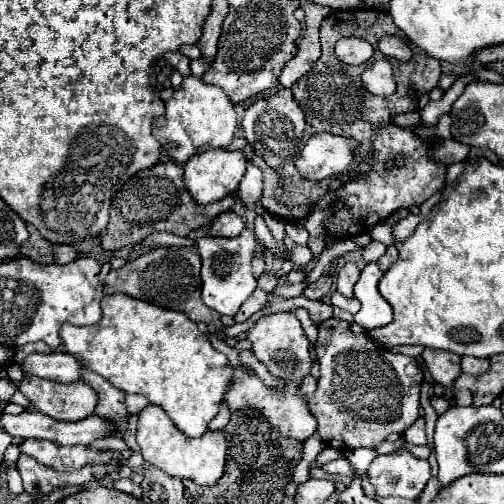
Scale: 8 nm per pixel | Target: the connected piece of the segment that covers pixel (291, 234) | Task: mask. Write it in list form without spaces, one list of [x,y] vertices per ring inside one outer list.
[[[286,223],[286,235],[298,245],[307,245],[309,240],[309,233],[303,226],[298,224]]]

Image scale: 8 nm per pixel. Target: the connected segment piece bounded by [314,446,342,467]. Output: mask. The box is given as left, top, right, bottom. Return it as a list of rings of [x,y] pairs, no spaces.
[[[327,446],[316,458],[314,465],[321,467],[342,456],[342,450]]]

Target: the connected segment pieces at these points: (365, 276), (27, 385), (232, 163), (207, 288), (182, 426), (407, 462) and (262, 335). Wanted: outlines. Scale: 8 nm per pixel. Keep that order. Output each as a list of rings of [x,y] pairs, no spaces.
[[[368,263],[354,287],[354,297],[362,303],[362,309],[354,315],[354,321],[360,327],[366,327],[366,331],[384,327],[392,321],[392,307],[378,291],[378,281],[382,275],[384,271],[378,267],[378,263]]]
[[[24,373],[14,385],[40,413],[56,421],[82,421],[94,413],[98,401],[96,391],[84,381],[62,385]]]
[[[210,149],[190,157],[184,165],[186,189],[194,195],[194,201],[208,205],[234,193],[244,171],[246,157],[242,151]]]
[[[244,229],[240,237],[226,239],[226,237],[200,237],[194,239],[198,255],[202,259],[202,301],[222,313],[222,315],[236,315],[240,305],[252,295],[256,289],[256,277],[252,273],[252,259],[254,259],[254,249],[256,249],[256,239],[254,233]]]
[[[124,293],[102,297],[100,305],[102,319],[98,323],[90,327],[62,325],[64,351],[78,357],[114,387],[144,395],[150,403],[160,405],[184,435],[198,437],[206,433],[232,381],[232,367],[226,355],[216,351],[184,313],[162,309]]]
[[[394,451],[370,463],[368,479],[380,497],[418,499],[430,479],[430,465],[408,451]]]
[[[274,313],[258,319],[246,331],[246,339],[252,343],[252,353],[268,367],[270,375],[294,383],[302,383],[302,379],[310,375],[310,367],[314,365],[310,357],[310,341],[306,339],[300,321],[292,313]]]

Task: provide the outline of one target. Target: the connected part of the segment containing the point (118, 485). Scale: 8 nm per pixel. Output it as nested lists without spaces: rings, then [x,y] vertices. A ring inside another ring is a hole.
[[[118,479],[118,481],[114,481],[114,489],[124,491],[124,493],[134,495],[134,497],[140,497],[140,485],[136,485],[132,479]]]

